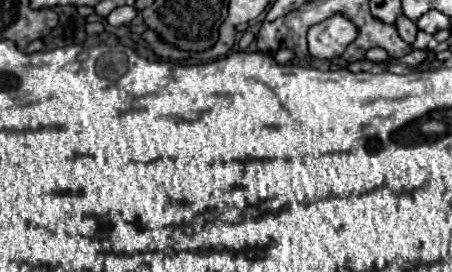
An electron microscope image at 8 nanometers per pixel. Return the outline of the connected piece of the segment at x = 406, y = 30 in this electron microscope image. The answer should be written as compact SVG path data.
M400 16L400 18L398 18L398 22L396 22L396 28L398 28L398 34L400 34L400 38L402 38L404 42L412 44L412 42L416 40L418 28L416 28L416 24L414 24L412 20L408 20L406 16Z

